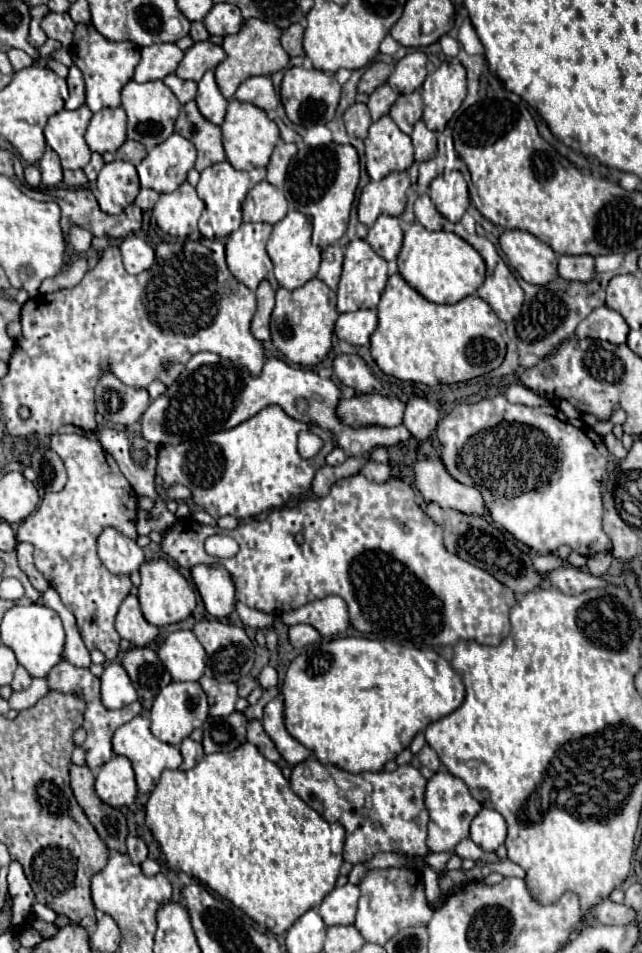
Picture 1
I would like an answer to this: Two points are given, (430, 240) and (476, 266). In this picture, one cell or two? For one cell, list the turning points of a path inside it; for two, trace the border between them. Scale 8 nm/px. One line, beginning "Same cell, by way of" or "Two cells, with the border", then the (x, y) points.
Same cell, by way of (446, 260), (473, 259)

